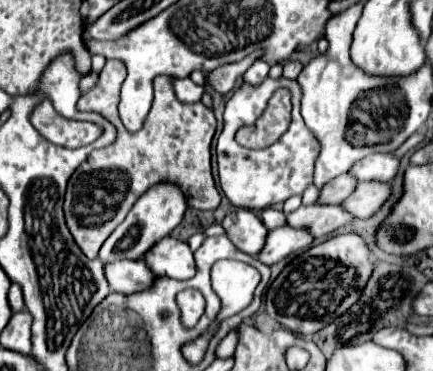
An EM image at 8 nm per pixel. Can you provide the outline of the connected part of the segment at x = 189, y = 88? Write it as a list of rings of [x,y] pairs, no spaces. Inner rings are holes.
[[[173,79],[173,83],[175,83],[175,93],[177,93],[177,97],[181,99],[181,101],[185,101],[185,103],[197,103],[197,101],[201,101],[201,97],[203,97],[203,93],[205,93],[205,87],[201,87],[201,85],[195,85],[193,81],[185,81],[185,79]]]

